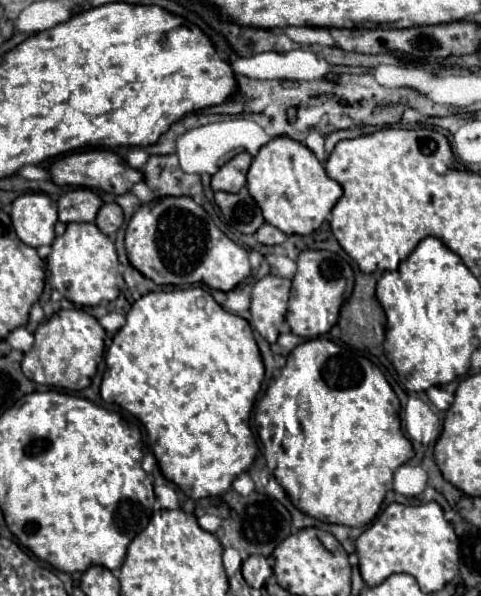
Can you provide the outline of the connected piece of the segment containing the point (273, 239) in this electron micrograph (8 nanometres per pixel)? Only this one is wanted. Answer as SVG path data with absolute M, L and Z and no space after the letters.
M263 223L263 227L259 227L259 231L255 233L255 237L263 245L279 245L279 243L287 241L287 235L283 231L279 231L277 227L269 225L269 223Z

